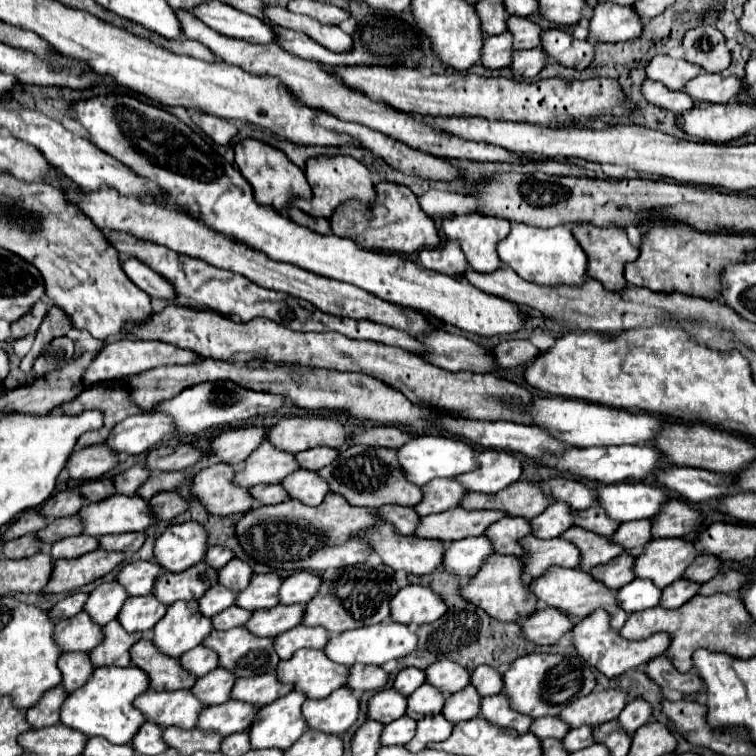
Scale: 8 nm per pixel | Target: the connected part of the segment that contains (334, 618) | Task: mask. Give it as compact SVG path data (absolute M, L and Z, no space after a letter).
M367 563L327 569L321 573L321 587L303 609L303 625L307 627L325 627L329 635L357 629L363 625L375 625L389 619L389 599L399 591L395 583L395 571L379 565L371 567Z

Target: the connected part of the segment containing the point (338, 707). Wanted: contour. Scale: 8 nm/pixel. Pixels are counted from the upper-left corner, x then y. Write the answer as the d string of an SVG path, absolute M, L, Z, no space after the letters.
M339 687L325 699L307 699L301 711L309 729L323 731L327 735L339 735L357 721L359 701L353 697L349 687Z

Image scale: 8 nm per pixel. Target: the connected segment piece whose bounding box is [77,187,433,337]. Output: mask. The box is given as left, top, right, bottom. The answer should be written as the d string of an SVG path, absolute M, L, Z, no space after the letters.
M103 187L101 191L87 191L87 195L77 195L77 209L83 211L85 215L89 215L93 219L93 223L101 229L125 231L125 233L135 235L137 239L165 245L177 253L183 253L183 255L189 255L195 259L203 259L209 265L215 265L219 269L239 273L239 275L247 277L249 281L253 281L265 289L273 289L273 291L281 291L281 293L287 293L293 297L301 297L301 299L313 303L323 313L331 313L331 315L339 315L339 317L351 317L351 319L371 319L375 323L383 323L387 327L407 331L413 337L425 335L427 331L433 331L425 313L383 301L383 299L379 299L379 297L375 297L375 295L371 295L371 293L367 293L367 291L363 291L351 283L321 277L321 275L315 275L315 273L305 271L301 267L295 267L291 263L273 261L267 255L263 255L261 251L255 251L255 249L247 247L239 241L231 241L229 237L225 237L213 229L207 229L203 223L195 221L187 213L175 213L175 211L159 207L155 203L143 203L135 197L121 197L121 195L117 195L117 191L107 189L107 187Z

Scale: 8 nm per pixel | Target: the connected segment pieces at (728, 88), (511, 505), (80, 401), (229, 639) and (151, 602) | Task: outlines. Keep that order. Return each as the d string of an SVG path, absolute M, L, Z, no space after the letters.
M701 71L695 79L687 81L683 91L693 97L695 101L707 101L707 103L727 103L737 97L737 93L743 89L743 81L733 75L723 73L707 73Z
M517 481L511 487L505 487L503 491L495 493L495 495L467 493L463 503L459 503L459 507L469 509L469 511L471 509L501 509L501 511L505 511L507 517L533 519L549 503L551 503L551 499L543 495L543 491L537 487L537 483Z
M123 379L99 381L99 385L97 383L89 385L89 389L85 389L71 403L65 403L63 407L59 407L59 411L67 413L67 415L79 415L87 409L103 411L103 415L105 415L103 427L97 431L89 431L85 435L81 435L79 443L77 443L79 447L105 443L109 433L113 431L113 427L119 421L141 411L139 407L135 407L135 403L131 403L131 395L127 395L127 391L123 391L123 387L119 387L119 383L123 383Z
M233 627L227 631L211 631L211 635L207 635L207 639L203 639L201 645L211 647L219 655L219 667L231 671L235 677L263 675L267 671L275 671L279 663L279 657L273 649L273 639L255 637L245 627Z
M153 595L127 597L117 615L117 621L129 633L145 633L153 629L153 625L165 615L165 611L167 607L159 603Z

